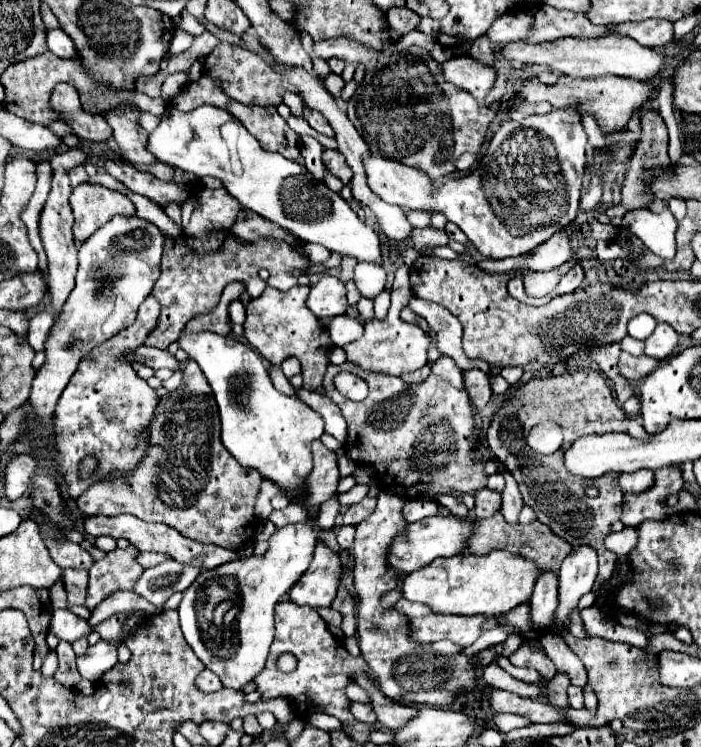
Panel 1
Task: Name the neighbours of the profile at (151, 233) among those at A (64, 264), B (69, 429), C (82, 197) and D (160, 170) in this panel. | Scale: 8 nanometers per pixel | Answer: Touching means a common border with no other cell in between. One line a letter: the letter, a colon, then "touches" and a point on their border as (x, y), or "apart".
A: touches (73, 286)
B: touches (89, 352)
C: touches (106, 223)
D: apart

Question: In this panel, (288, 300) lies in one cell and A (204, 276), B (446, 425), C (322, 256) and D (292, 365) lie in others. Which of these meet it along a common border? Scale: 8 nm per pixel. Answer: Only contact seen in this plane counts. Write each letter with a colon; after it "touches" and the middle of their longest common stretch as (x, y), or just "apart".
A: touches (260, 293)
B: touches (324, 376)
C: apart
D: touches (296, 358)

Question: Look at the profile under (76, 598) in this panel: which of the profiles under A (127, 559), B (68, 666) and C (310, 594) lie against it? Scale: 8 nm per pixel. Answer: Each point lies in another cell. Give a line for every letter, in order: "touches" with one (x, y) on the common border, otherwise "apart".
A: touches (87, 587)
B: apart
C: apart

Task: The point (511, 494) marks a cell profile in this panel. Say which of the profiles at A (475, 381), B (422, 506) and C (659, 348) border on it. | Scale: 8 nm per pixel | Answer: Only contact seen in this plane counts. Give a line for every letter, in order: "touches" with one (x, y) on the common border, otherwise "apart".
A: apart
B: apart
C: apart

